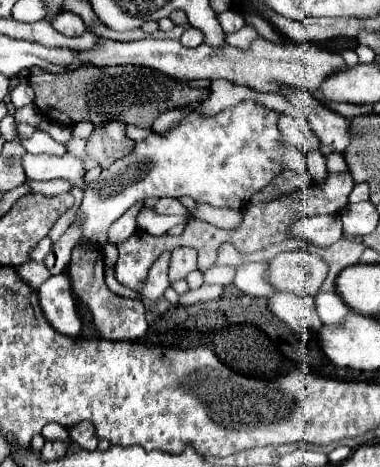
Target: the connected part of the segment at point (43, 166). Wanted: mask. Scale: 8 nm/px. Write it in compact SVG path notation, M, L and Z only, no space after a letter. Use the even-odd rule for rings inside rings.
M23 155L23 169L27 179L35 181L47 181L47 179L69 179L73 185L85 189L87 185L81 181L85 169L83 161L73 155L63 157L51 157L51 155Z

